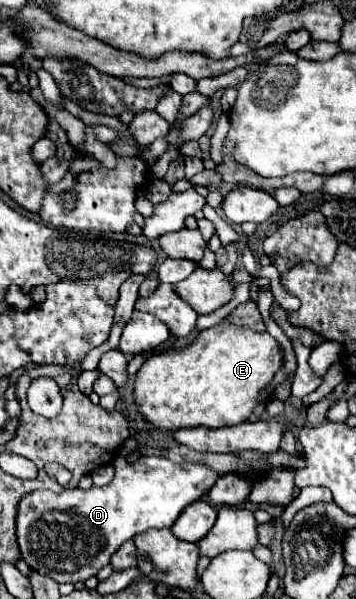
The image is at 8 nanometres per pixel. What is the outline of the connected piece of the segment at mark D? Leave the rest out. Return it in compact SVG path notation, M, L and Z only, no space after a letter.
M117 456L115 462L115 478L111 484L97 488L91 486L89 490L81 488L65 488L63 492L55 494L51 490L37 490L27 494L19 502L19 516L17 516L17 542L21 548L23 560L37 570L39 574L47 574L49 578L63 582L85 582L87 578L95 576L103 566L109 564L111 554L133 536L147 532L149 528L171 528L177 516L183 512L185 506L199 500L219 478L213 470L205 464L191 464L181 462L175 464L167 458L157 456L141 456L137 462L127 464L125 458Z

